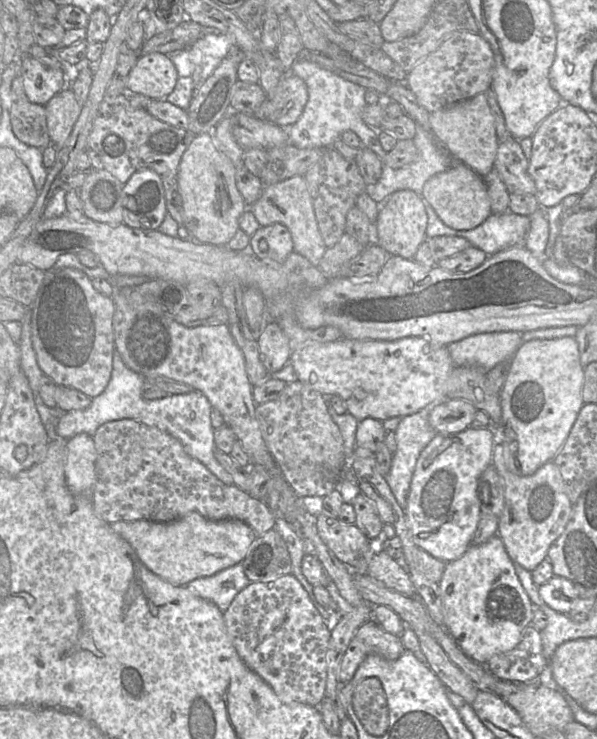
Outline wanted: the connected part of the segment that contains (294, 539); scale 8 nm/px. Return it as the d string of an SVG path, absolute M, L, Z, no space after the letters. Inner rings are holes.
M281 517L277 518L273 530L282 536L287 545L292 564L291 574L299 580L299 582L308 592L310 598L315 599L313 594L313 586L306 580L301 570L302 560L306 555L305 541L297 533L297 531Z

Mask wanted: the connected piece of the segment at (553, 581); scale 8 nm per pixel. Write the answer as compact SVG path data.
M553 576L540 585L538 592L546 605L565 615L569 614L573 603L580 598L571 581L561 576Z

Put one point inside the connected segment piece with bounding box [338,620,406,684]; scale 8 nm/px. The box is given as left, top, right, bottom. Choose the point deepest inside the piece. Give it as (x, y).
(370, 638)

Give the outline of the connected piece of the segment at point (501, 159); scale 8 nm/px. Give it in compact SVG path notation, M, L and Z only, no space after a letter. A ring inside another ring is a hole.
M510 136L499 141L494 167L510 194L535 194L535 183L528 166L529 159L525 157L519 140Z

